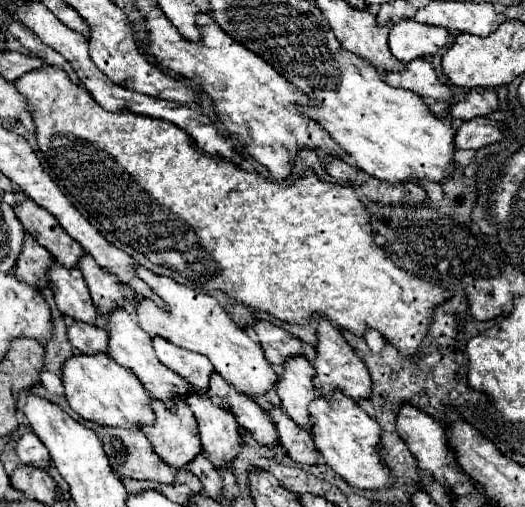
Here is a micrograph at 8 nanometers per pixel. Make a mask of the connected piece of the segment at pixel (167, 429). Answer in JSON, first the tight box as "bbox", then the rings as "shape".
{"bbox":[142,400,202,468],"shape":[[[152,400],[152,408],[156,412],[156,422],[154,422],[154,426],[144,426],[142,432],[152,442],[154,452],[168,466],[172,466],[172,468],[186,468],[186,464],[190,464],[190,460],[194,460],[194,456],[198,456],[202,452],[202,446],[200,446],[200,440],[198,440],[198,424],[196,424],[194,414],[184,404],[184,400],[178,400],[176,402],[176,412],[168,410],[158,400]]]}

